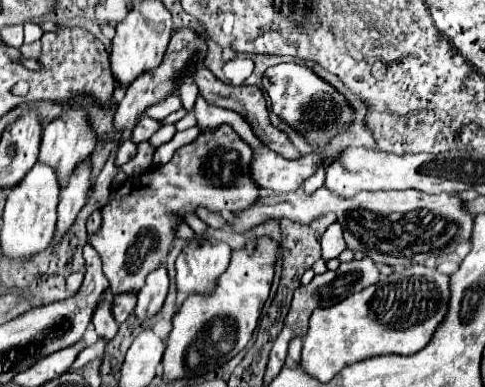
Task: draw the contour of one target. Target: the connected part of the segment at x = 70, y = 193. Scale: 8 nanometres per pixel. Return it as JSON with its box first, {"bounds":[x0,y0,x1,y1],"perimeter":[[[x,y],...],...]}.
{"bounds":[55,157,93,241],"perimeter":[[[89,157],[89,159],[83,159],[75,167],[67,185],[61,187],[59,223],[57,223],[57,231],[55,231],[55,241],[59,241],[67,233],[67,229],[73,225],[79,209],[85,205],[91,185],[93,183],[91,183],[91,157]]]}

